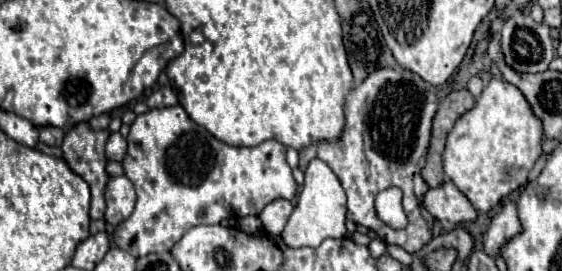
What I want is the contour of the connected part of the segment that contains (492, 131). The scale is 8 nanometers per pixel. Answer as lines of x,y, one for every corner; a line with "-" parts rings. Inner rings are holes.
491,78
475,106
453,126
443,162
445,174
479,212
493,210
505,196
527,184
527,176
543,154
543,124
535,120
525,96
513,84

